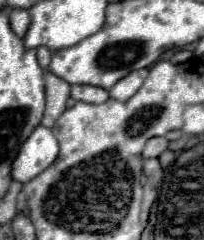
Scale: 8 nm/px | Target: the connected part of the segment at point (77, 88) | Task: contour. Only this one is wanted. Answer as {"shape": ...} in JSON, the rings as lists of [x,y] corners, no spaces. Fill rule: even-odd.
{"shape":[[[71,85],[71,97],[83,103],[105,103],[109,99],[109,93],[93,85]]]}

